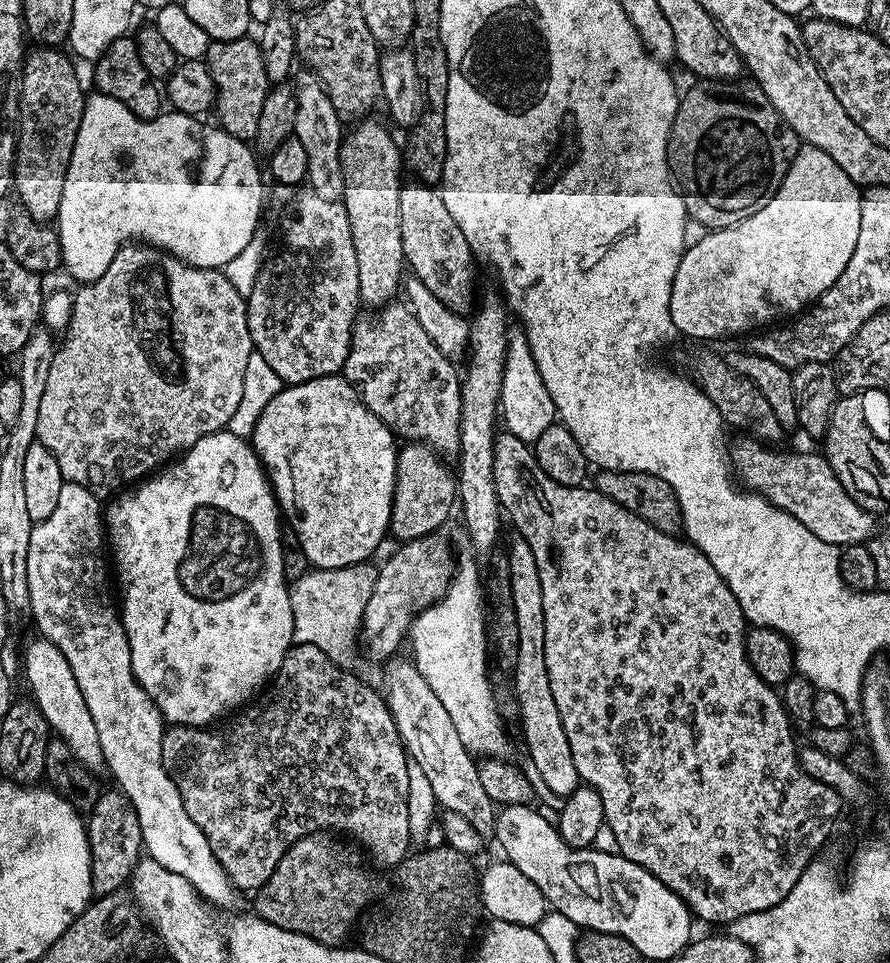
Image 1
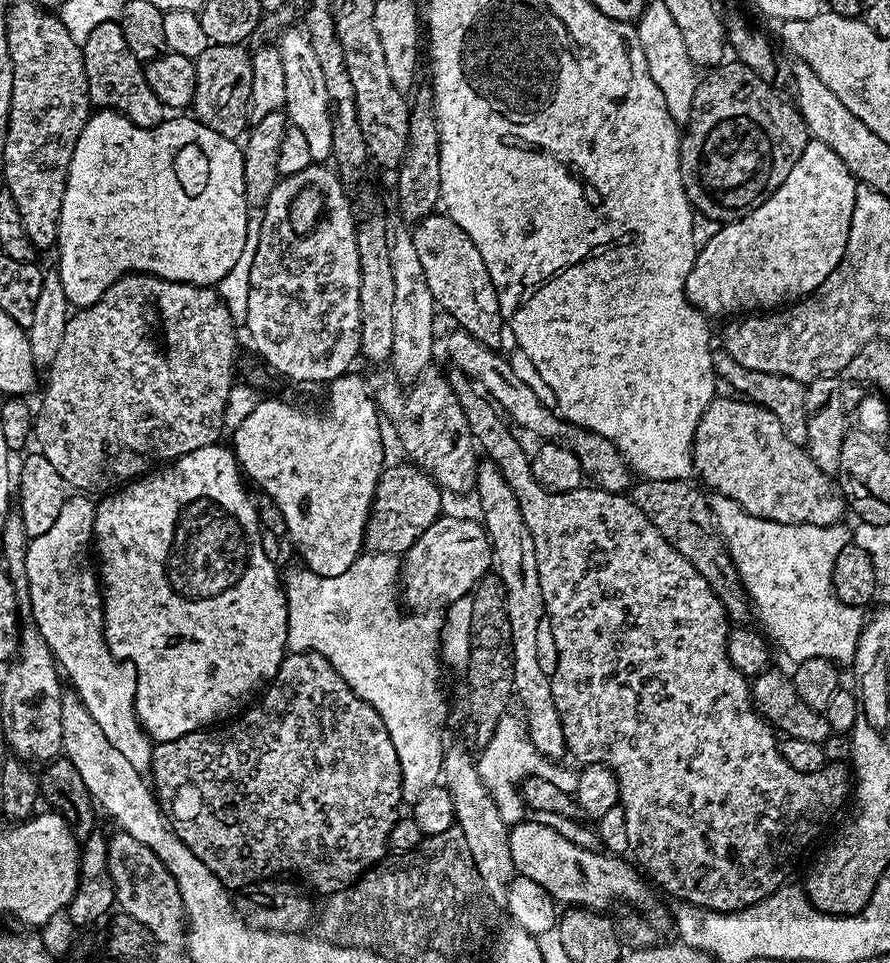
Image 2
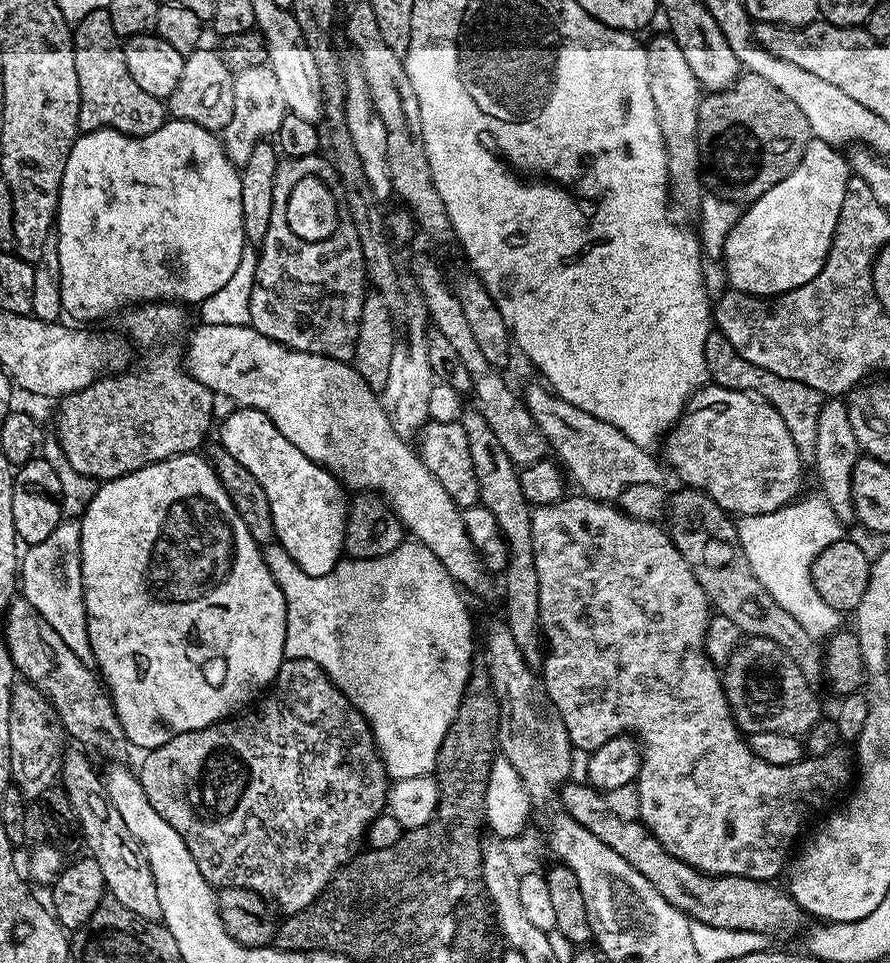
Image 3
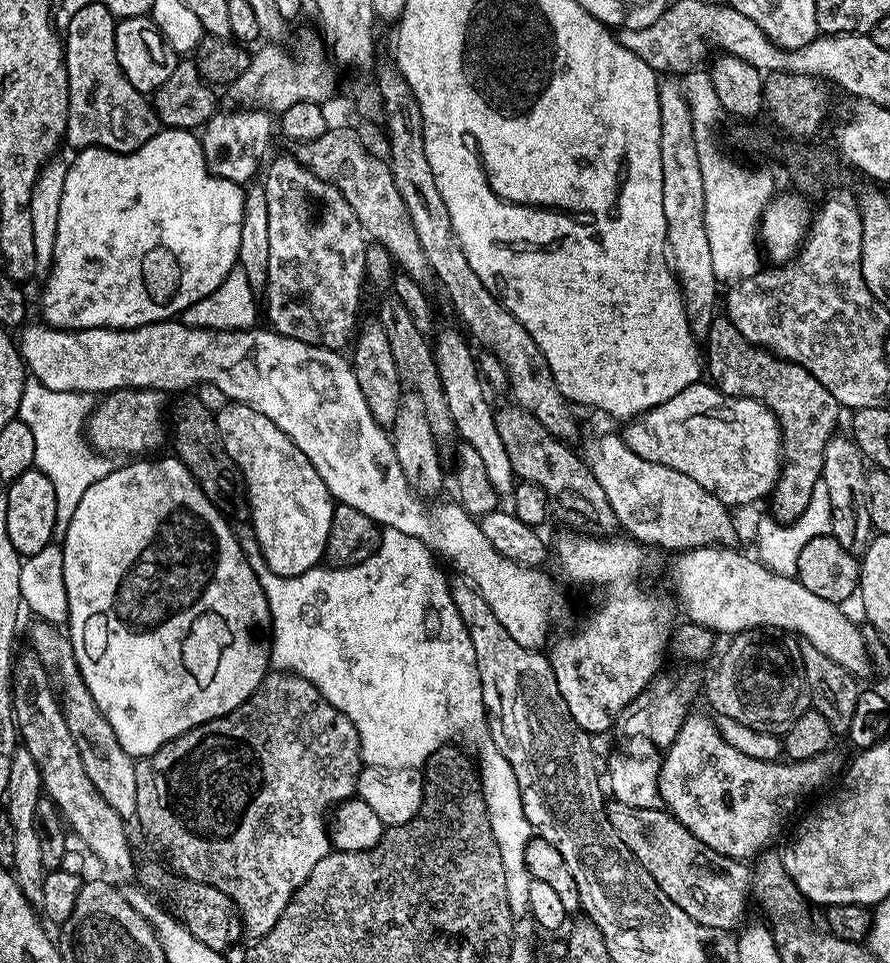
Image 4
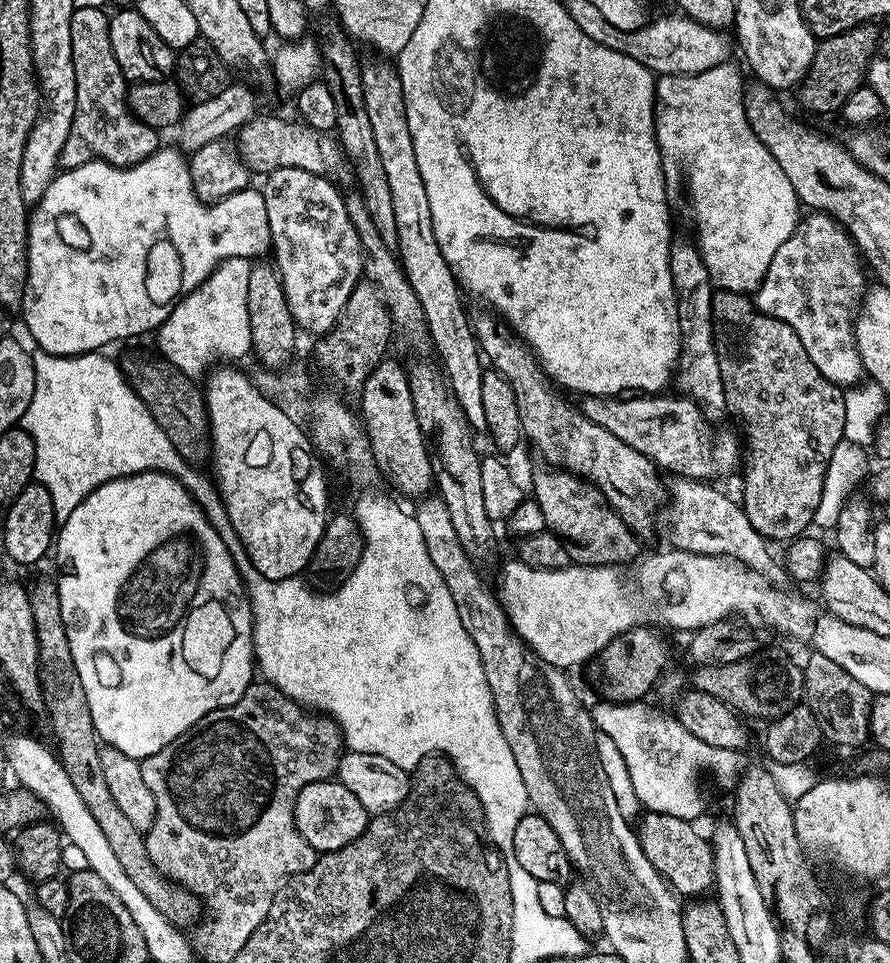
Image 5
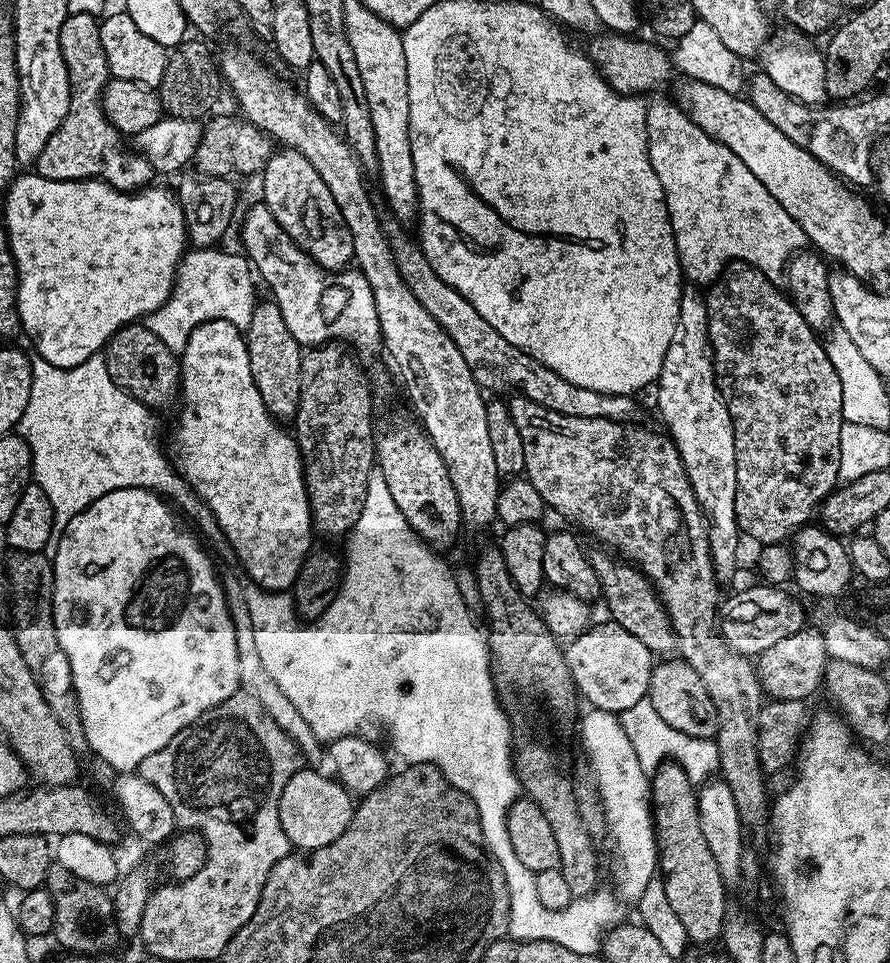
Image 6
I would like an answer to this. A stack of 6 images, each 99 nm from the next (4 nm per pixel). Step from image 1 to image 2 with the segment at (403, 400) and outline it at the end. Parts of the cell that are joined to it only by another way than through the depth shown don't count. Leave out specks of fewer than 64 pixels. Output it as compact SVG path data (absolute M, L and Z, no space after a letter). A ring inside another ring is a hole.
M429 370L405 391L399 380L387 378L374 384L377 409L392 423L405 457L433 480L445 493L471 493L476 486L478 448L472 439L472 431L458 406L454 390L450 390L447 375L443 371ZM404 392L408 392L404 396ZM388 415L388 416L387 416Z

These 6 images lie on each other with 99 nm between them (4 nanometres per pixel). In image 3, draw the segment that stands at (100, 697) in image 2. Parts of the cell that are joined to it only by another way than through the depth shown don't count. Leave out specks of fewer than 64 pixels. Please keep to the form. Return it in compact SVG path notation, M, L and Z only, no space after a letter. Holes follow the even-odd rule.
M72 518L61 519L60 525L56 527L54 534L50 534L50 538L46 538L46 542L31 545L27 551L25 556L23 553L18 564L18 584L22 589L23 599L28 600L30 606L34 606L34 610L38 610L38 614L42 614L42 618L46 618L46 622L50 622L50 626L54 626L54 631L62 638L62 642L66 642L66 646L70 646L70 650L74 650L74 654L78 654L78 658L82 658L84 664L91 665L93 659L90 650L84 587L82 586L79 523Z

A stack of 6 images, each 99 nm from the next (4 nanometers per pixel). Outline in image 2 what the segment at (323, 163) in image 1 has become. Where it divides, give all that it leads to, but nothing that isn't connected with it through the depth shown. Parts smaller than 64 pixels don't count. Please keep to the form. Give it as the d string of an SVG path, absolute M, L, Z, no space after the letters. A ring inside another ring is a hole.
M293 26L284 30L278 41L278 47L282 54L282 67L286 74L286 98L284 99L283 111L286 113L291 127L302 130L310 146L310 158L313 162L328 162L332 158L330 146L330 114L326 102L326 81L322 78L322 69L318 57L314 54L314 46L310 46L307 35L299 27Z

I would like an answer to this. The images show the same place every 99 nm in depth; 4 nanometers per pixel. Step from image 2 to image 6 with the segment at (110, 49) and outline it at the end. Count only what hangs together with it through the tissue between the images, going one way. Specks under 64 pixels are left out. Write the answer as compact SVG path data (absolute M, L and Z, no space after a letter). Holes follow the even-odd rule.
M73 12L69 14L61 28L62 58L65 59L69 70L70 106L61 125L50 134L50 142L38 154L34 165L35 175L51 180L101 180L117 188L119 192L135 193L143 190L153 183L154 173L150 162L139 152L124 149L125 137L109 122L102 106L102 94L107 86L110 73L106 62L106 50L102 50L100 37L100 20L91 12Z

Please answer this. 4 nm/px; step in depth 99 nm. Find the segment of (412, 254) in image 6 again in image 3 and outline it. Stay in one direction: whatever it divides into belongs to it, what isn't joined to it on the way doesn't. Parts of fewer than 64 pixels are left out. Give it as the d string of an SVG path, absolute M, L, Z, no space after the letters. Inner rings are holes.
M709 382L703 388L699 388L693 396L688 399L688 405L684 408L684 413L680 415L680 419L672 425L667 433L666 439L663 441L664 456L668 459L667 467L677 472L684 479L683 483L690 488L697 488L699 492L704 492L710 498L714 498L714 502L718 502L718 506L722 506L724 511L729 514L741 516L762 516L771 517L780 508L785 508L787 504L793 503L801 495L800 487L804 484L804 468L805 461L800 458L798 446L794 446L794 438L790 438L790 430L786 430L786 422L782 418L782 414L778 414L778 410L774 410L774 406L770 406L760 397L752 395L751 392L739 392L738 390L730 390L723 388L721 384Z

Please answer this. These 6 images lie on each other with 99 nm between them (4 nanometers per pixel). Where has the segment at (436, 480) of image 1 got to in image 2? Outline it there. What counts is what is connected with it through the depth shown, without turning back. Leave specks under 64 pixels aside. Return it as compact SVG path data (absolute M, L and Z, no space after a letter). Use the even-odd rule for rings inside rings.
M411 462L385 467L374 490L372 508L364 531L364 548L369 553L403 554L422 538L422 534L442 515L445 497L442 490L420 468Z

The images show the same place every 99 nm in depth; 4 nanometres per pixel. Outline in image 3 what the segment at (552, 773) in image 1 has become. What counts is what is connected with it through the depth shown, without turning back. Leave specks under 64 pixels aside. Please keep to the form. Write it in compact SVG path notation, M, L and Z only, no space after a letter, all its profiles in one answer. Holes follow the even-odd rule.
M475 407L468 408L462 417L466 430L466 442L470 442L470 458L474 458L474 474L478 474L480 504L494 514L504 541L508 544L508 566L502 573L504 579L504 604L508 609L502 613L518 650L533 666L542 660L542 633L538 614L538 570L534 566L534 542L532 541L532 508L526 494L522 494L517 464L506 454L502 442L498 442L490 422Z

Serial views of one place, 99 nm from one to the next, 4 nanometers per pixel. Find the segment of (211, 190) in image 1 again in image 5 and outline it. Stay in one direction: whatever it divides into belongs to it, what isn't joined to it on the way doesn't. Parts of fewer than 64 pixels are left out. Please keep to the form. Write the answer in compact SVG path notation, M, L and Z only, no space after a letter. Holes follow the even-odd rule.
M161 147L160 151L150 158L129 168L115 168L104 160L91 160L77 168L61 171L50 182L46 194L42 194L42 198L31 209L28 222L28 285L22 313L24 312L24 324L28 327L28 332L39 351L49 352L52 356L81 356L83 352L107 349L107 344L112 344L115 340L128 340L131 336L144 336L147 332L155 333L160 324L166 322L176 302L188 292L194 291L222 261L239 256L260 258L263 257L260 256L263 252L267 253L271 249L272 231L266 218L263 191L256 189L255 192L255 187L249 186L241 192L222 198L216 204L204 204L198 198L198 194L194 194L192 175L185 153L172 148Z

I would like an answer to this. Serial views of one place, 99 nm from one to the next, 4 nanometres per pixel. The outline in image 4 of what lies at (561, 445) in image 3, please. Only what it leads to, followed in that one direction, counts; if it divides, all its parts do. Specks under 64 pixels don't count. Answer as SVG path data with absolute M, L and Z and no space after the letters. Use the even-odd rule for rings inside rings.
M621 435L592 436L584 448L581 447L580 453L588 469L601 483L614 510L617 525L637 543L673 552L713 546L733 547L737 543L738 534L731 509L716 493L706 490L694 478L678 470L634 454Z

